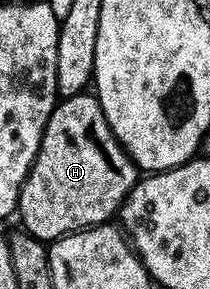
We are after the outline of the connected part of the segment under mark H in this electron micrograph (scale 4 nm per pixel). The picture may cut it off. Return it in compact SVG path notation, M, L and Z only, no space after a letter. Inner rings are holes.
M81 94L61 99L52 109L32 169L20 187L18 217L21 227L29 236L48 244L72 232L107 224L119 213L120 203L128 197L137 179L138 169L124 147L116 141L116 135L110 130L95 95Z

